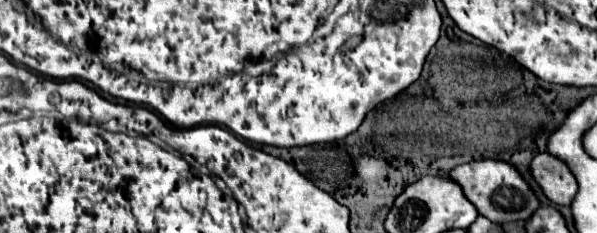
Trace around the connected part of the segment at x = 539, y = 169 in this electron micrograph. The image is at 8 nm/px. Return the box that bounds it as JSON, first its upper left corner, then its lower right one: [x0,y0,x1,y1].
[532,152,578,206]

